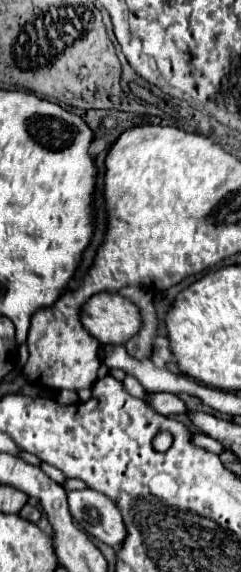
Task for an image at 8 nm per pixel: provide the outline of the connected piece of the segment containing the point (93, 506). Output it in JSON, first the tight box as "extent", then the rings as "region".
{"extent":[67,488,127,548],"region":[[[91,488],[67,492],[69,510],[73,520],[97,540],[119,548],[123,538],[127,536],[127,528],[123,526],[123,516],[115,502],[105,494],[99,494]]]}

